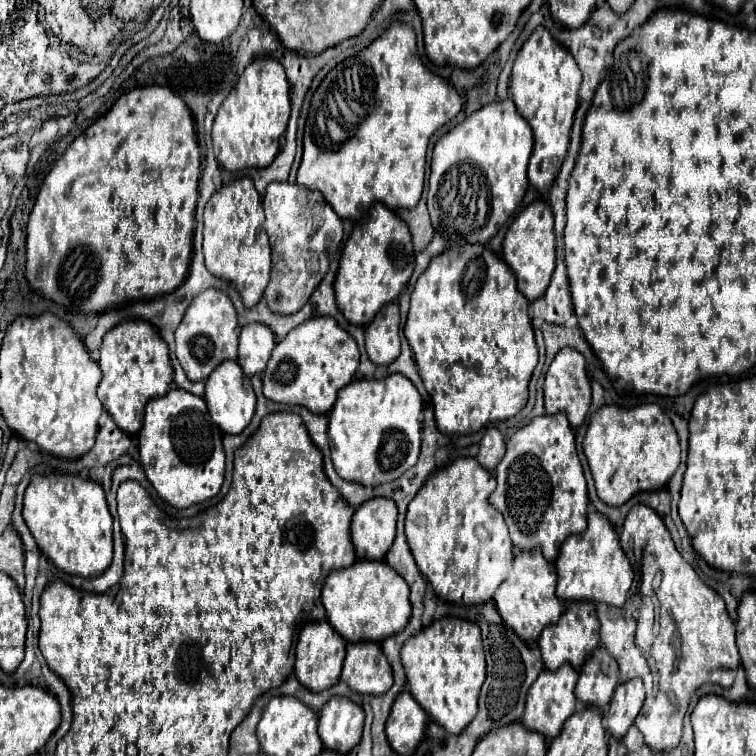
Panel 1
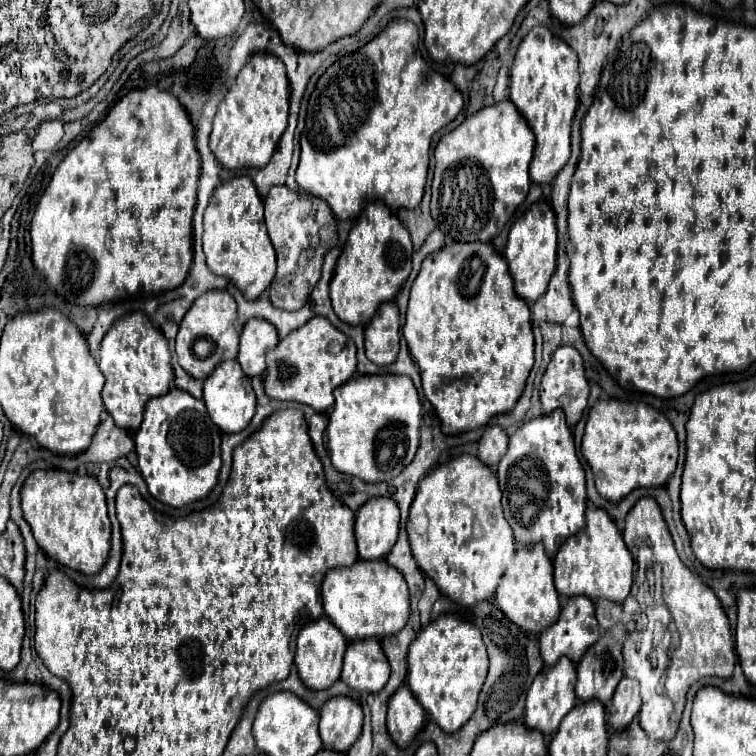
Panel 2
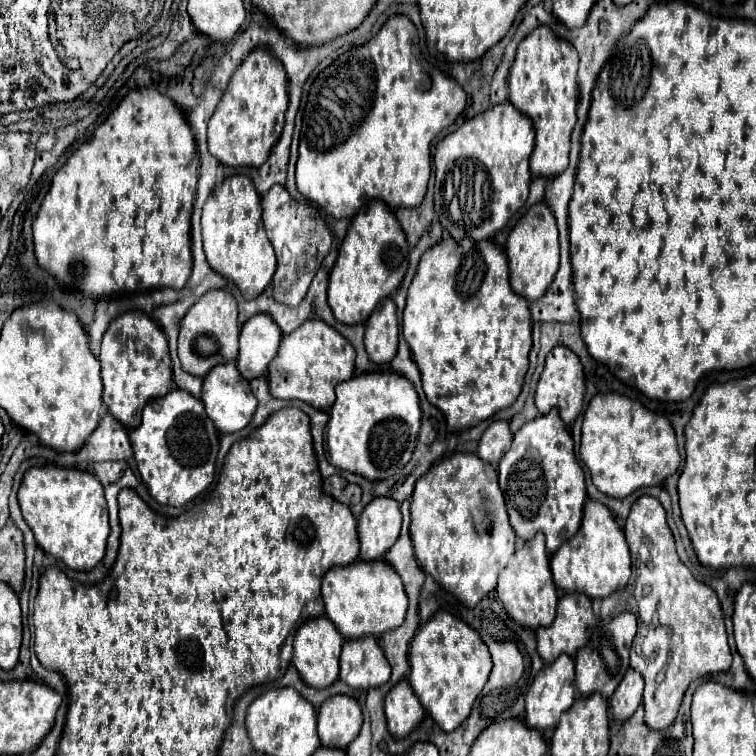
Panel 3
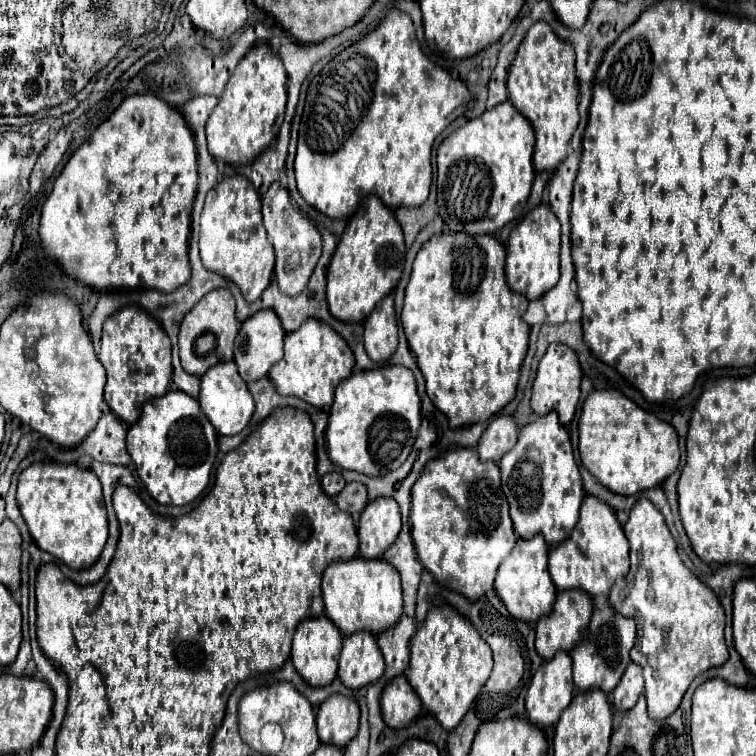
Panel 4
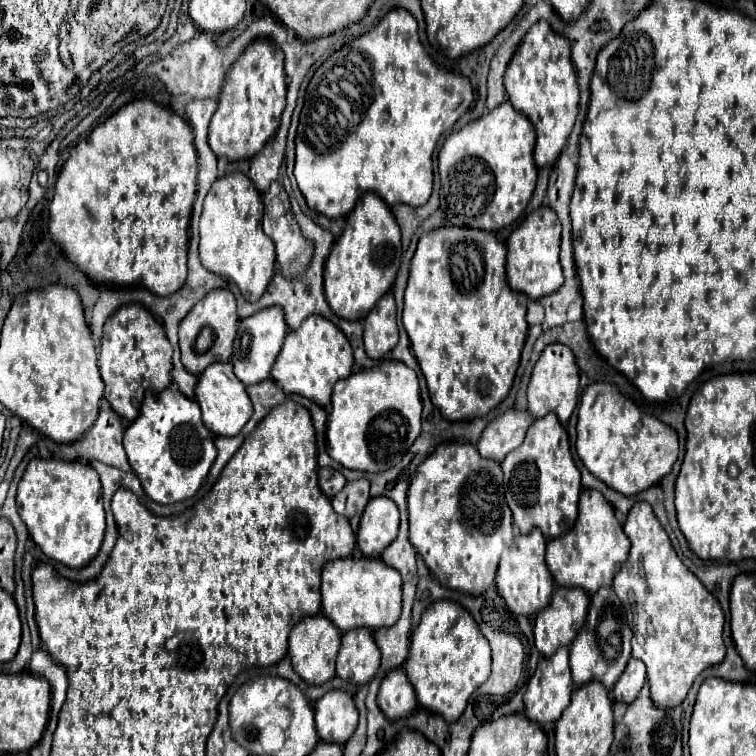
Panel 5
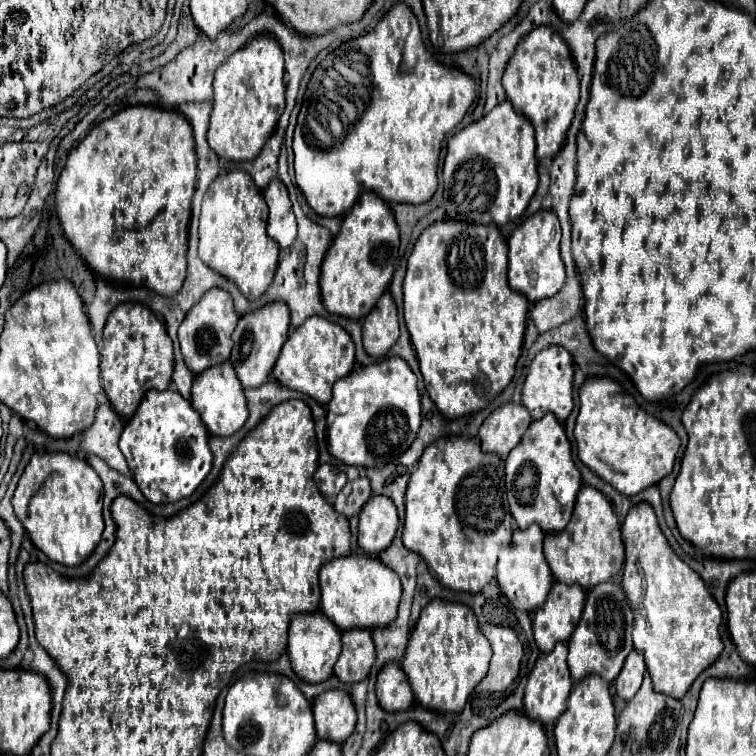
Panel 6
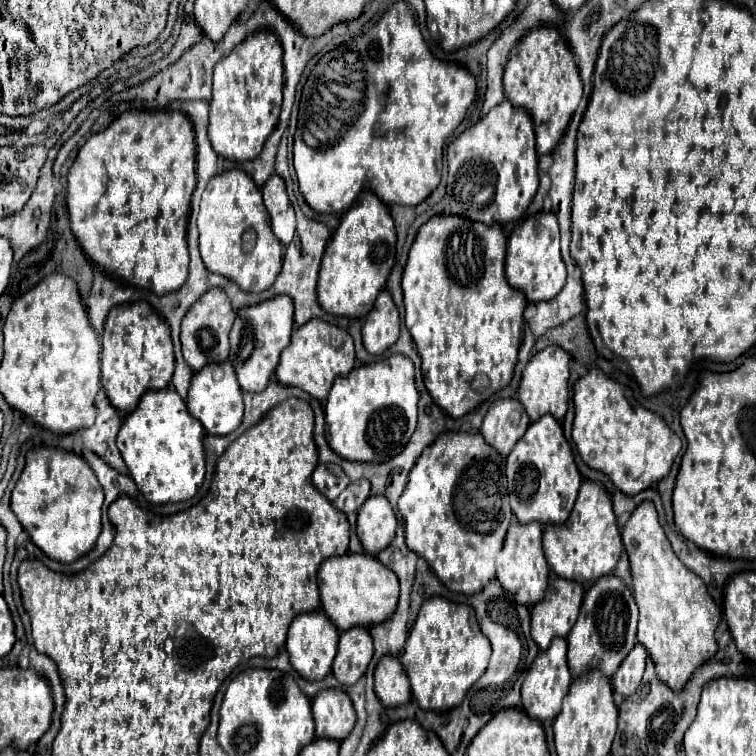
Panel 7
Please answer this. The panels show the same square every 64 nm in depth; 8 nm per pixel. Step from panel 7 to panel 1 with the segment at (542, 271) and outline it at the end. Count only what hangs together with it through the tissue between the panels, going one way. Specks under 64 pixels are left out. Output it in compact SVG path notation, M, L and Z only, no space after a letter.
M538 198L532 204L528 204L516 220L510 224L506 238L504 238L504 262L512 268L516 274L516 282L520 292L530 300L538 300L544 290L550 284L550 276L554 272L554 260L556 260L556 238L554 238L554 216L552 208L548 208L548 202Z

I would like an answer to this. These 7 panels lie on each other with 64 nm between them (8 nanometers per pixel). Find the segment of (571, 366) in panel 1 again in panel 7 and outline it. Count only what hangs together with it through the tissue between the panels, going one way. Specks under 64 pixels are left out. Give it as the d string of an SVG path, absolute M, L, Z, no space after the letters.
M548 346L534 354L530 362L524 368L520 388L518 388L518 400L526 408L530 420L538 420L544 414L556 416L556 420L562 420L568 410L568 378L570 378L570 356L560 346Z

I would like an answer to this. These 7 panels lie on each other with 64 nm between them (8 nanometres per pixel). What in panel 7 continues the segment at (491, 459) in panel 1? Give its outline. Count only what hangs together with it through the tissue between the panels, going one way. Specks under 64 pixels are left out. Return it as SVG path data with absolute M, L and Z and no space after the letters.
M500 398L490 404L480 434L490 446L494 446L502 456L508 456L514 444L526 432L530 420L524 406L516 398Z

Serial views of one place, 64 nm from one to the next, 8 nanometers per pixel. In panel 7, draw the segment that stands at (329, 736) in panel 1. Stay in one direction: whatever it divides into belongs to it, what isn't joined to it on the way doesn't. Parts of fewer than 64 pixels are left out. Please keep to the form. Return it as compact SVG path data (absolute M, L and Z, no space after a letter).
M320 690L312 700L316 738L344 740L356 724L356 712L344 690Z

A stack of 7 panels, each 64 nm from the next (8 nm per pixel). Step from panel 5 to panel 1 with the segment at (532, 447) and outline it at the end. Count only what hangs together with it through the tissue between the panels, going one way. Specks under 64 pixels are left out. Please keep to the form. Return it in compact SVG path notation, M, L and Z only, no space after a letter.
M556 412L552 416L538 416L524 428L516 430L508 438L506 454L502 462L496 468L496 480L498 488L492 494L492 504L502 512L508 528L512 544L518 548L542 548L542 554L546 560L554 562L560 550L560 544L570 534L580 534L586 528L586 508L588 508L588 492L586 492L586 480L582 472L580 458L576 454L574 444L574 432L566 420L564 412Z

